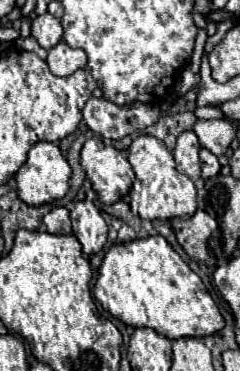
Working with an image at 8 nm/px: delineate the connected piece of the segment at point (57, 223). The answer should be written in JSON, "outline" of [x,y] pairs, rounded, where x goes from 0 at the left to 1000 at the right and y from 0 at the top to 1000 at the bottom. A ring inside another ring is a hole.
{"outline":[[[225,561],[183,582],[183,604],[192,620],[208,631],[292,631],[300,609],[292,609],[292,577],[275,561]]]}

